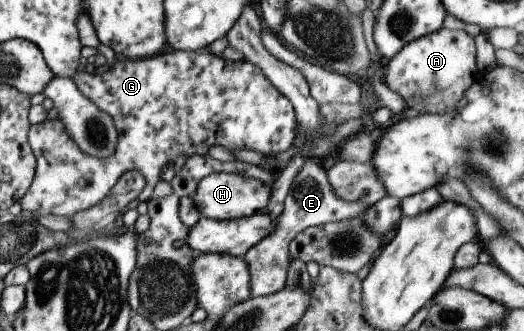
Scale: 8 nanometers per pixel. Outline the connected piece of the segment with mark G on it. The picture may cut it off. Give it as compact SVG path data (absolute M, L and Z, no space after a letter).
M202 48L200 50L192 51L172 51L167 49L162 54L156 54L156 56L150 56L150 58L138 59L138 60L128 60L124 58L117 58L113 66L106 67L103 71L95 72L91 68L82 69L80 68L72 80L76 83L76 86L80 89L80 92L90 99L90 102L106 112L110 118L112 118L114 126L116 127L118 133L118 142L116 144L116 150L114 154L110 154L108 158L97 158L82 152L76 143L72 142L70 134L66 132L64 124L60 122L60 118L53 120L44 120L42 124L31 125L29 130L29 141L32 147L34 156L37 160L36 165L36 176L30 188L26 191L26 194L19 200L21 204L21 210L23 214L30 216L34 219L39 219L44 216L54 215L54 216L74 216L77 212L92 208L96 204L100 204L102 200L106 198L108 194L113 193L114 186L118 182L125 172L128 171L138 171L142 173L145 178L145 186L142 189L140 200L149 201L152 196L152 192L156 184L161 180L160 175L162 169L167 164L174 163L177 157L183 156L185 160L188 160L190 156L206 156L208 155L209 149L212 146L223 146L228 148L231 152L236 152L236 150L247 150L259 152L263 155L273 155L274 153L284 152L294 145L294 138L296 137L296 126L298 126L297 119L295 118L295 112L293 111L293 104L284 96L277 88L264 76L264 72L261 72L258 66L254 66L252 62L246 60L241 61L226 61L222 53L221 54L210 54L208 48Z

